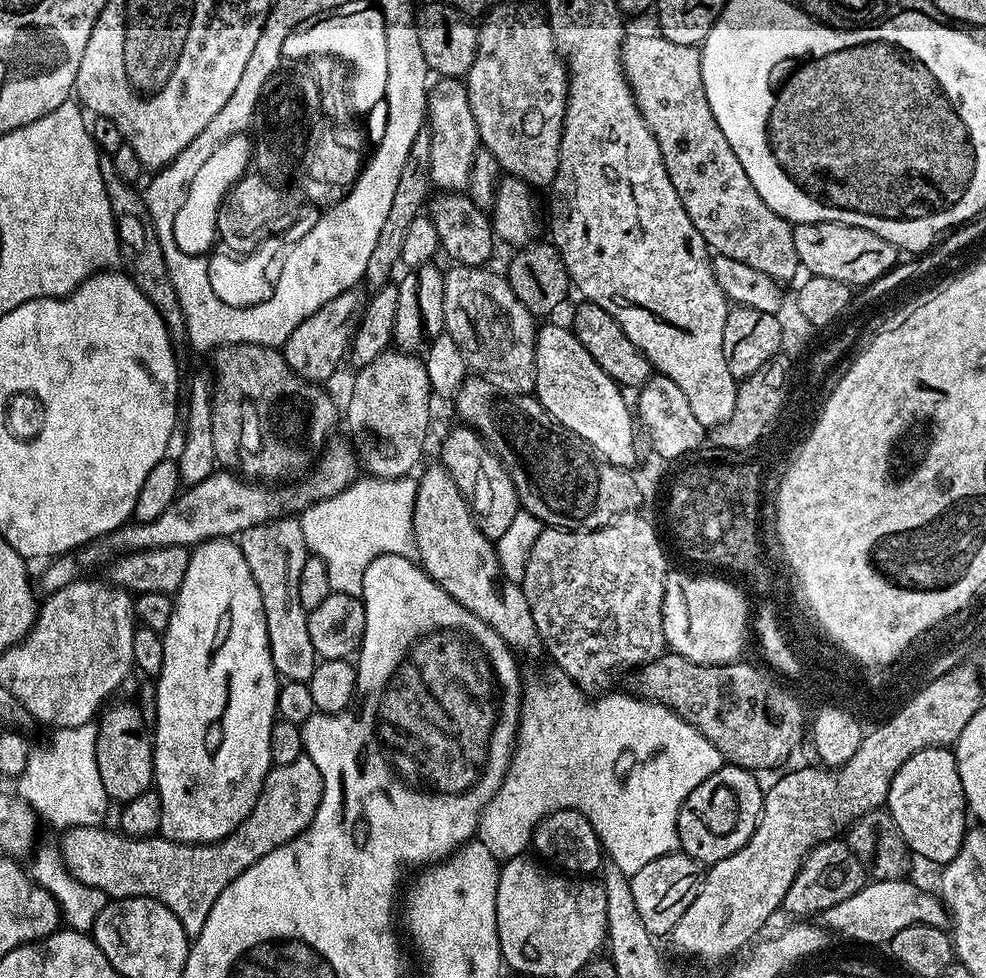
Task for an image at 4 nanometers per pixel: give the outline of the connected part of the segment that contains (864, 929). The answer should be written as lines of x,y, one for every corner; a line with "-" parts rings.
908,878
899,880
878,880
873,879
865,883
854,898
846,898
846,902
838,902
838,906
830,906
822,914
822,924
829,933
837,932
840,936
853,936
860,944
880,944
887,945
889,940
898,934
898,930
906,930
906,926
915,924
929,924
935,928
944,928
949,923
950,913
943,900
935,891
927,892
924,888
919,888
916,884
911,884

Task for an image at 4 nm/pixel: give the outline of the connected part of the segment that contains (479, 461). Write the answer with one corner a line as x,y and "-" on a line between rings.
467,426
459,427
441,442
438,460
450,474
450,478
454,478
458,490
464,493
482,534
495,542
502,538
502,534
506,534
510,522
514,522
514,514
521,511
520,499
516,497
512,481
513,473
502,466
500,459
489,450
475,430

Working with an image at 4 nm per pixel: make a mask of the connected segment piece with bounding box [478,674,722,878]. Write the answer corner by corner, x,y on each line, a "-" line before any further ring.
556,674
553,680
541,684
523,685
520,729
516,732
512,761
502,786
498,786
494,798
490,798
480,815
478,839
496,860
503,862
521,855
520,844
529,843
542,813
555,812
557,808
579,808
590,826
594,826
607,859
630,878
646,862
654,862
654,858
679,849
678,814
690,790
722,767
720,751
665,704
616,691
589,698
563,674

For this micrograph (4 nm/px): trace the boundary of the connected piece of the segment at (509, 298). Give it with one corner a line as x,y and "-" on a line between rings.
456,264
444,272
444,332
454,342
458,342
458,350
468,360
469,369
477,376
484,376
499,389
512,394
526,395
536,386
536,333
537,321
531,312
518,302
514,290
508,285
503,275
494,273
488,266
472,267

